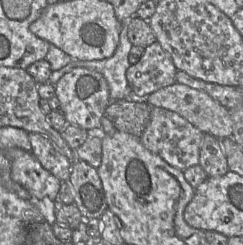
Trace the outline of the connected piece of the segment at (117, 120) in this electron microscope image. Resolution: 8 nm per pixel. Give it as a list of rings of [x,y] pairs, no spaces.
[[[117,100],[110,102],[105,116],[117,131],[140,138],[151,119],[151,105],[145,101]]]

